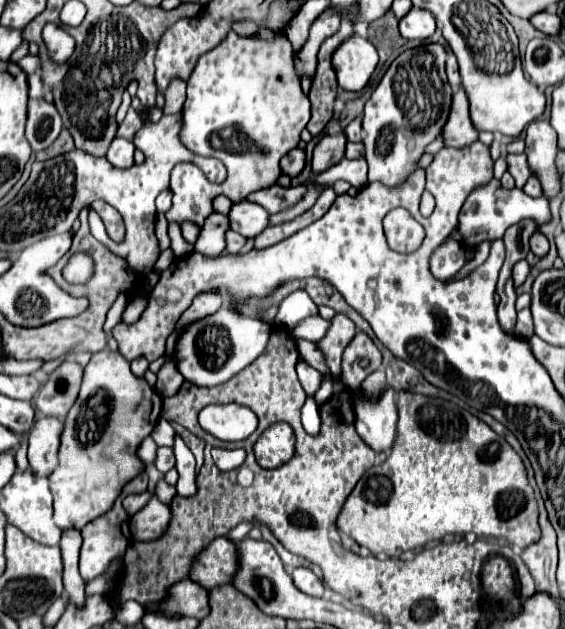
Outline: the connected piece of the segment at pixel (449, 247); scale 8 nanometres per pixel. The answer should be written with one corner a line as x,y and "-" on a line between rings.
447,239
431,253
429,271
439,281
451,281
465,261
465,247
455,239

